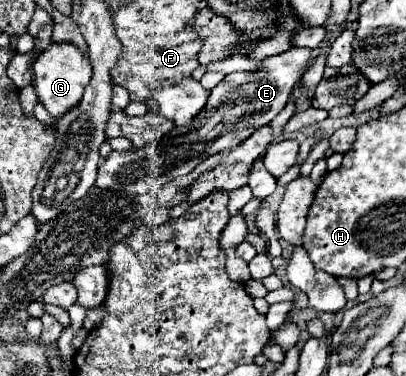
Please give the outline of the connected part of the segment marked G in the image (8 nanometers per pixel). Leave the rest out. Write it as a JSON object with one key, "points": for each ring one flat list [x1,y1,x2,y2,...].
{"points":[[53,43,49,45,49,49,45,49,41,53,41,57,37,57,37,61,33,63,33,71,35,71,35,95,37,101,53,115,53,117,61,117,67,111,71,111,83,97,83,89,89,85,91,81,91,63,89,59,73,45,69,43]]}

